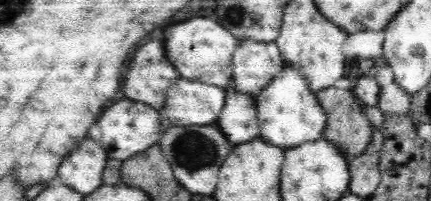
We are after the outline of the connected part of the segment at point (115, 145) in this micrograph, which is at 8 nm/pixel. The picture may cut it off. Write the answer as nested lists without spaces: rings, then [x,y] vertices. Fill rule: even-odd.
[[[120,100],[112,104],[108,110],[101,113],[100,120],[97,121],[101,130],[102,146],[108,158],[125,161],[158,144],[163,136],[160,131],[160,113],[148,104],[140,104],[132,100]]]

